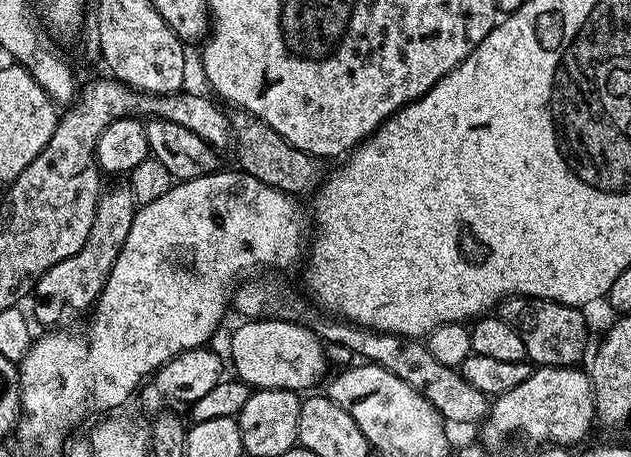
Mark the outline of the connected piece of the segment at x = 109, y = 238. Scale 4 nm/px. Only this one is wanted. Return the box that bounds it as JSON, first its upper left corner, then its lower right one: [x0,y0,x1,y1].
[32,190,135,329]

